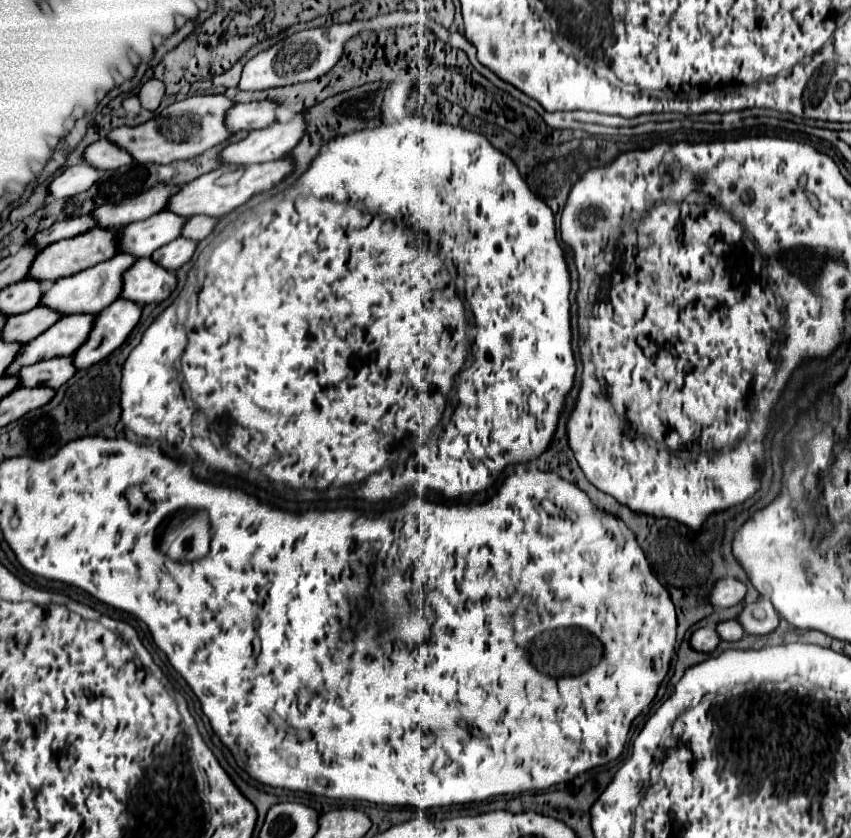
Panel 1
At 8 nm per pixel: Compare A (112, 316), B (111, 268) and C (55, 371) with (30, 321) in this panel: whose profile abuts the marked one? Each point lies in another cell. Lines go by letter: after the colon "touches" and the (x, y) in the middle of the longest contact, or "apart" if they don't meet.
A: apart
B: touches (52, 309)
C: apart

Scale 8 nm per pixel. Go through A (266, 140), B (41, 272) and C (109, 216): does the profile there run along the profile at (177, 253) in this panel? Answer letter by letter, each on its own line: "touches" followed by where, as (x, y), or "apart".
A: apart
B: apart
C: apart

